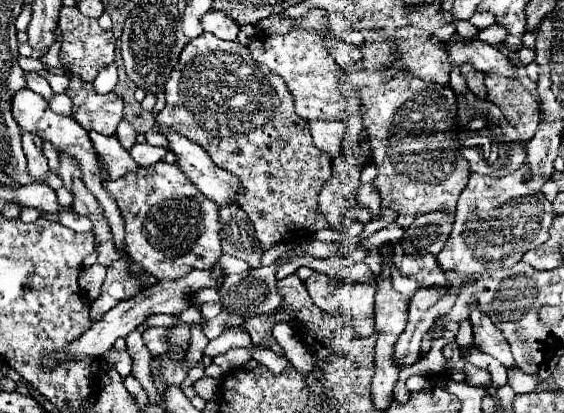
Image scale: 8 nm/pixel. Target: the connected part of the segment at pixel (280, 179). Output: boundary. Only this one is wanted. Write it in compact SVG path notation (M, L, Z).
M203 33L195 37L183 51L165 83L165 109L155 117L153 131L173 129L207 151L213 163L239 177L245 193L239 205L255 225L261 249L267 251L275 243L303 243L321 229L329 229L325 215L319 211L319 191L331 177L331 159L315 147L309 123L293 109L293 95L279 75L273 75L263 63L257 63L249 49L237 41L221 41Z

